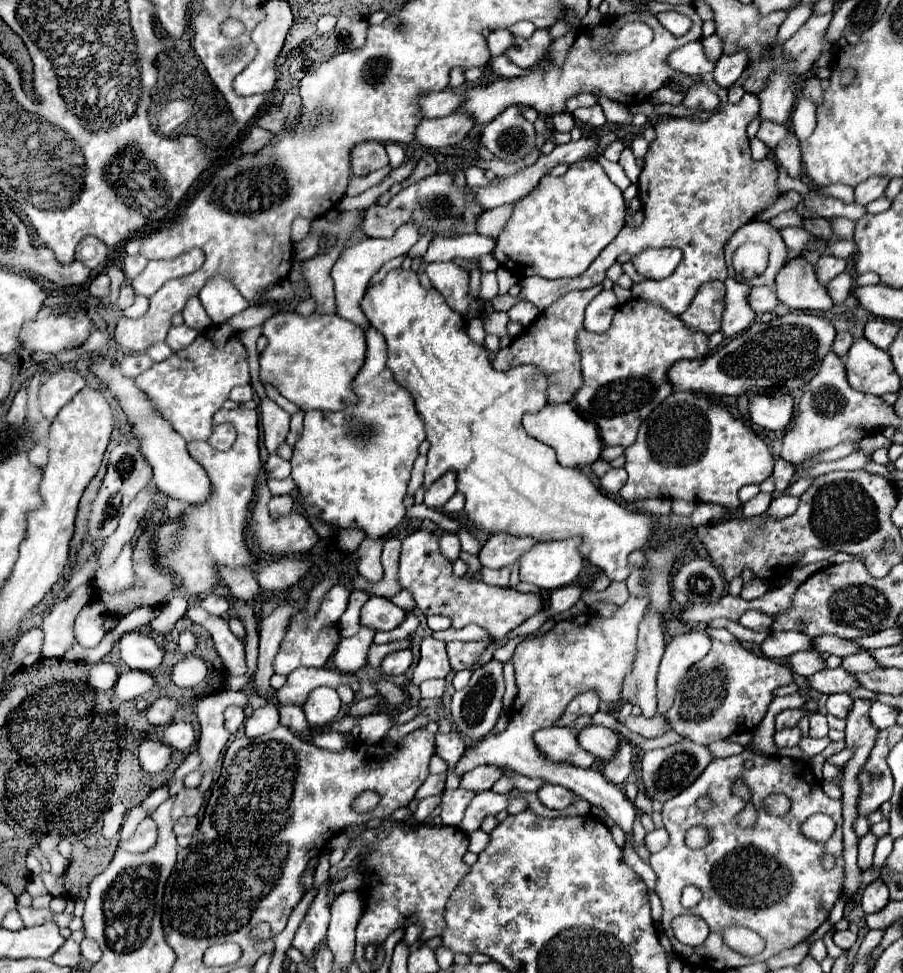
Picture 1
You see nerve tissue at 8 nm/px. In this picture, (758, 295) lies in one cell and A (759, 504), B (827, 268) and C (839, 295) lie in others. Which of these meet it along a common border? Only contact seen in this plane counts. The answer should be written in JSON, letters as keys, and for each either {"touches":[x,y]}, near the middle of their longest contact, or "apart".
{"A":"apart","B":"apart","C":"apart"}

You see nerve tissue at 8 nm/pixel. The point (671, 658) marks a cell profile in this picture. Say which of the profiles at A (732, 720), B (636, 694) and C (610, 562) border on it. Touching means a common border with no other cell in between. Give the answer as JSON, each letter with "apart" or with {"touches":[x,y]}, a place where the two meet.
{"A":{"touches":[684,675]},"B":{"touches":[657,674]},"C":"apart"}

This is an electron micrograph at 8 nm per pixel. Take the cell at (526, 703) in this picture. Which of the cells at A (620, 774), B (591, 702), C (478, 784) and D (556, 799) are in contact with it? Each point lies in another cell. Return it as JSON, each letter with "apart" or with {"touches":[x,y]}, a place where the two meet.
{"A":{"touches":[607,779]},"B":{"touches":[575,696]},"C":{"touches":[481,766]},"D":{"touches":[563,787]}}

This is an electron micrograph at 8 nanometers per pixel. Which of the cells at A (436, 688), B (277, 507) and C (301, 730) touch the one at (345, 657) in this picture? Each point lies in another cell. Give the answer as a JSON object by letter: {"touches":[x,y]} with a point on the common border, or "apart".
{"A":"apart","B":"apart","C":"apart"}

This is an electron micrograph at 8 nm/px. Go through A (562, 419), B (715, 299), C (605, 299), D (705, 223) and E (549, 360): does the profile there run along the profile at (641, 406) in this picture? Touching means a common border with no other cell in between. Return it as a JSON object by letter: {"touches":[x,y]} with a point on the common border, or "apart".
{"A":{"touches":[596,426]},"B":{"touches":[692,328]},"C":{"touches":[609,326]},"D":{"touches":[657,305]},"E":{"touches":[580,365]}}

